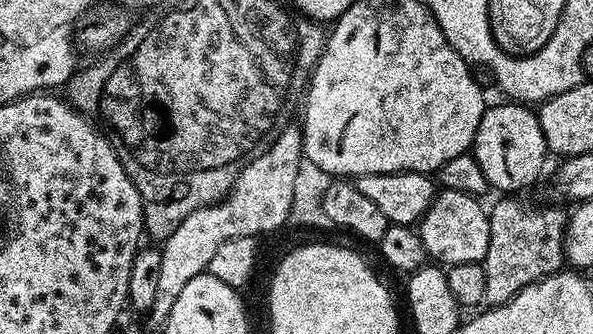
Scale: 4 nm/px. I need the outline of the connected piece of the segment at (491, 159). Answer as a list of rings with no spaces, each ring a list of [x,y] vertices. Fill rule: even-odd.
[[[505,103],[509,105],[490,104],[481,117],[479,131],[473,140],[472,154],[477,160],[477,166],[481,169],[481,174],[489,180],[490,186],[496,189],[509,189],[505,191],[517,191],[513,189],[525,189],[541,173],[541,168],[545,165],[547,150],[543,131],[539,127],[537,114],[528,104],[525,103]]]

